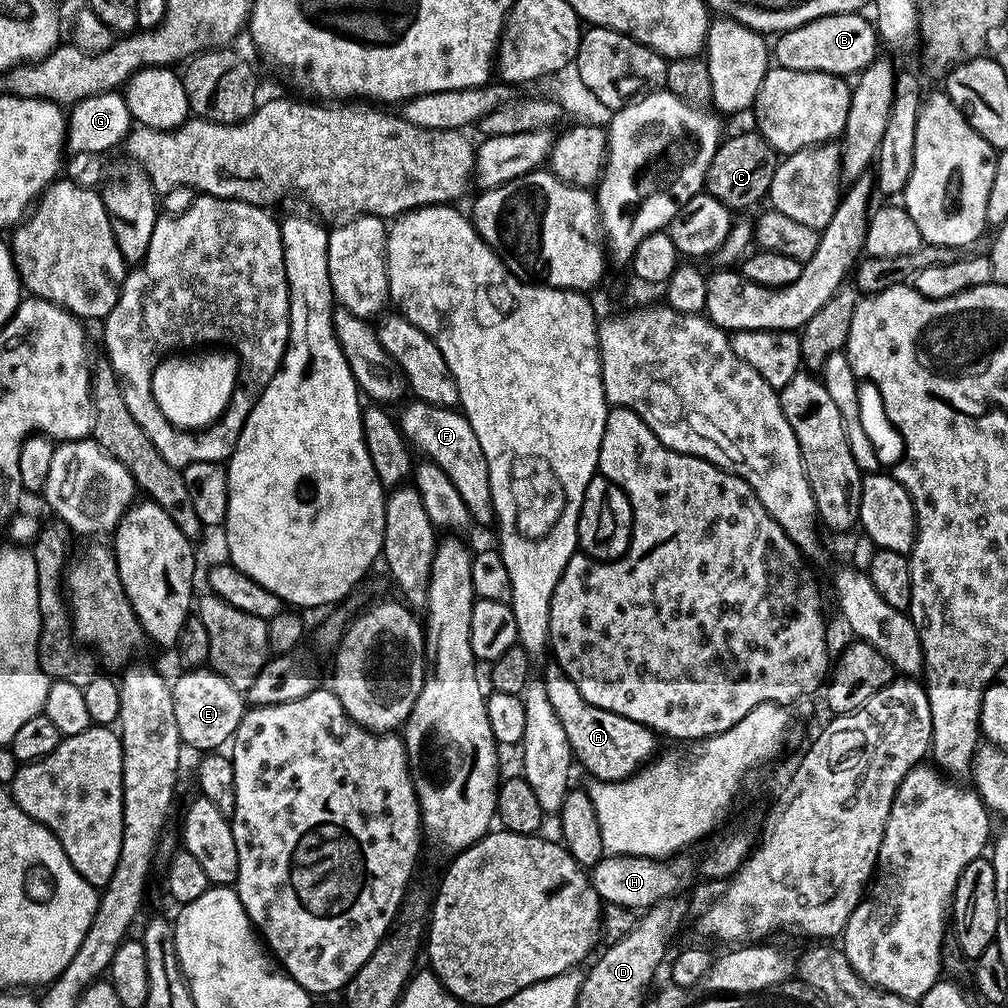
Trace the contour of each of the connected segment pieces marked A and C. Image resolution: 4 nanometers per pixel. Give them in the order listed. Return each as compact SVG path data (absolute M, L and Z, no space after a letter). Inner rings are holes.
M555 662L549 664L549 668L542 673L546 698L550 698L550 706L554 706L554 714L558 714L562 730L566 730L566 742L570 742L575 763L579 767L581 764L592 780L624 780L640 771L657 755L657 733L644 724L622 718L622 714L614 714L610 710L602 710L602 706L586 702L578 686L574 686L560 665Z
M755 130L729 135L721 143L708 167L704 188L709 196L718 198L730 210L752 208L768 194L770 182L774 182L774 170L778 163L778 153L768 145L766 138Z

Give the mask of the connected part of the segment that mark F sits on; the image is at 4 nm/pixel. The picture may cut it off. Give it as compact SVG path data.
M413 399L411 403L403 405L405 408L401 410L400 416L398 412L398 423L401 432L404 433L404 439L417 453L421 452L419 454L421 457L431 460L439 468L446 470L450 482L454 482L458 494L462 494L462 502L466 502L466 510L477 525L479 523L491 525L494 517L490 494L490 470L486 470L486 454L482 454L482 446L478 446L478 437L475 436L470 422L464 417L463 412L456 408L444 408L441 404L428 404L425 400L417 399Z

